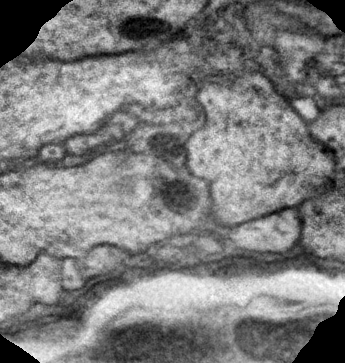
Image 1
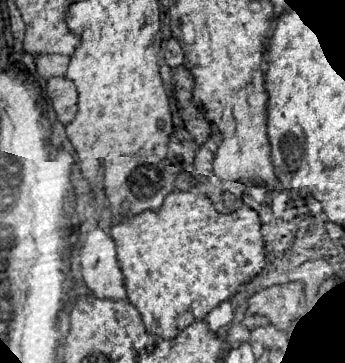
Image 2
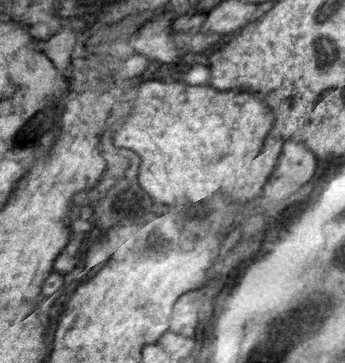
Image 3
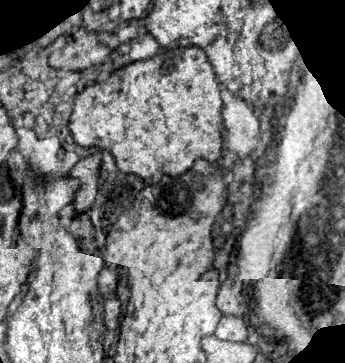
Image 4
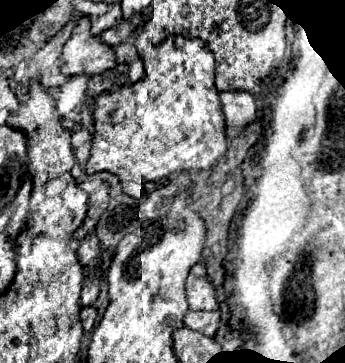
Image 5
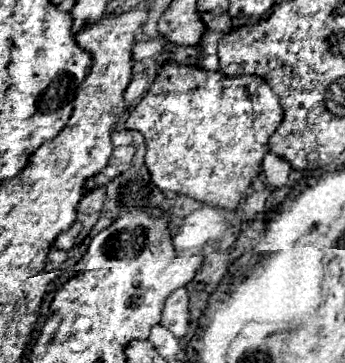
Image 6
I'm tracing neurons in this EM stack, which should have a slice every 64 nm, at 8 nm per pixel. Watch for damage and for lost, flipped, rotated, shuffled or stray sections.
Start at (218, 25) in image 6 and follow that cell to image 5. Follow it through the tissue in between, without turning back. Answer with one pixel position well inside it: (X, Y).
(115, 37)

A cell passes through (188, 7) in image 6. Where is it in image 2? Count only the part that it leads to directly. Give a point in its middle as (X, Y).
(282, 304)

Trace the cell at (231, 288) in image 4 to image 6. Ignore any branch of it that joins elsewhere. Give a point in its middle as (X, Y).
(175, 314)

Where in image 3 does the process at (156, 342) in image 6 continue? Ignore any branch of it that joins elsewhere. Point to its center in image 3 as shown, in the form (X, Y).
(174, 343)

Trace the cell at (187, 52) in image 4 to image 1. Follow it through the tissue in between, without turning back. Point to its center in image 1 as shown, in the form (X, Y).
(258, 154)

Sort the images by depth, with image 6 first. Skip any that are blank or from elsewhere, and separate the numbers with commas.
6, 5, 3, 1, 2, 4

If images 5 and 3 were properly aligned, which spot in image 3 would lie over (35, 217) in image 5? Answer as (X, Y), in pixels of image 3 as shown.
(53, 164)

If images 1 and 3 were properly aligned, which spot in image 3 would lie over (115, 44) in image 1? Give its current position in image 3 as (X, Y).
(18, 164)

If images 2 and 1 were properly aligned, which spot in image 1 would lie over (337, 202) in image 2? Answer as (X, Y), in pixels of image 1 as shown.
(184, 3)

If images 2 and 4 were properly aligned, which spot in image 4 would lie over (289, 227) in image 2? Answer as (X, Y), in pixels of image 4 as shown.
(49, 117)

